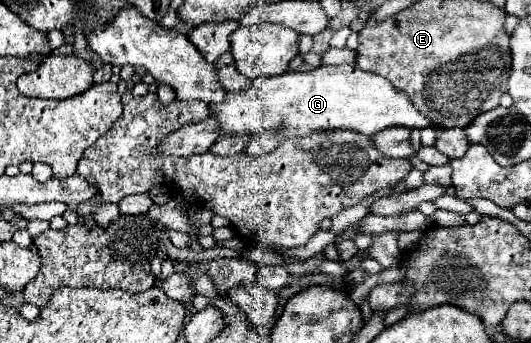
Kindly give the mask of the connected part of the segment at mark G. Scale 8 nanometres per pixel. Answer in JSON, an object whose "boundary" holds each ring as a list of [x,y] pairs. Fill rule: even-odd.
{"boundary":[[[355,65],[339,67],[317,67],[311,71],[287,71],[275,77],[253,79],[253,87],[245,93],[227,93],[227,99],[221,105],[209,105],[211,113],[221,123],[221,133],[265,133],[281,129],[285,139],[305,135],[315,129],[353,129],[367,137],[377,135],[379,131],[403,125],[409,129],[435,129],[443,127],[427,121],[409,97],[395,89],[385,77],[361,71]]]}

